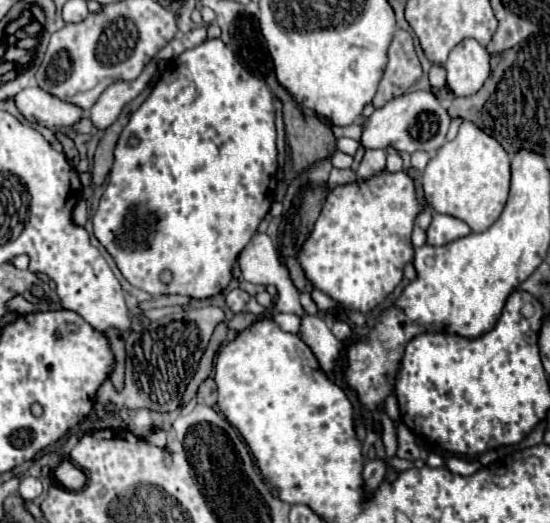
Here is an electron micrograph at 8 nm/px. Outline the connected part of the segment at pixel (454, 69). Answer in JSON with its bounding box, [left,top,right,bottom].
[444,38,490,96]

